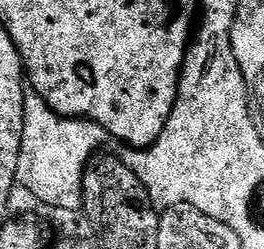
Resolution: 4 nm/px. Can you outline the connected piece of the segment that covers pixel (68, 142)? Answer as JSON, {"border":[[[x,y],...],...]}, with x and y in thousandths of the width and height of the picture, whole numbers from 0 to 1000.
{"border":[[[95,369],[61,743],[91,755],[110,795],[140,791],[167,831],[303,839],[322,663],[375,594],[379,550],[379,506],[330,478],[231,470],[144,378]]]}

